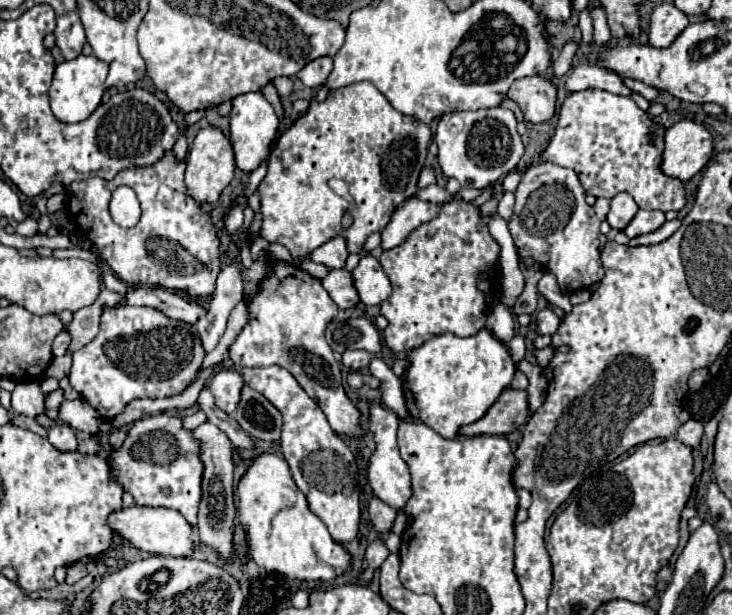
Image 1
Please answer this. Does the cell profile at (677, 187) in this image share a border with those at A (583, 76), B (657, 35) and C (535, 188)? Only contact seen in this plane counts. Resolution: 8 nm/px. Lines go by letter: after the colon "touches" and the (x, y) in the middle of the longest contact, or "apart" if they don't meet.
A: touches (611, 92)
B: apart
C: touches (569, 168)

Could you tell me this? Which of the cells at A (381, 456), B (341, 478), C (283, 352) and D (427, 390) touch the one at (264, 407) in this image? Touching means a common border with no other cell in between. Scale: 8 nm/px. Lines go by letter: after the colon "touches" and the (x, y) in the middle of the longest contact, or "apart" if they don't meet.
A: apart
B: touches (271, 404)
C: apart
D: apart

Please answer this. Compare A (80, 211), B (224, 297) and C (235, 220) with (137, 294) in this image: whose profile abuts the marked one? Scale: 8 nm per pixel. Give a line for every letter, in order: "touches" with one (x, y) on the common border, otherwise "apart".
A: touches (154, 286)
B: touches (201, 315)
C: apart

